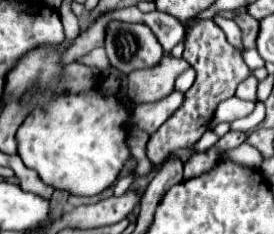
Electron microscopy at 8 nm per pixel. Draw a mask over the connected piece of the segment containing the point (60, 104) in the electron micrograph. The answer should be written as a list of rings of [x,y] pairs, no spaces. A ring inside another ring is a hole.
[[[100,87],[78,95],[56,95],[48,105],[32,109],[16,131],[18,155],[52,189],[92,197],[112,187],[124,163],[132,157],[126,145],[128,119],[126,103],[120,97],[106,95]]]

